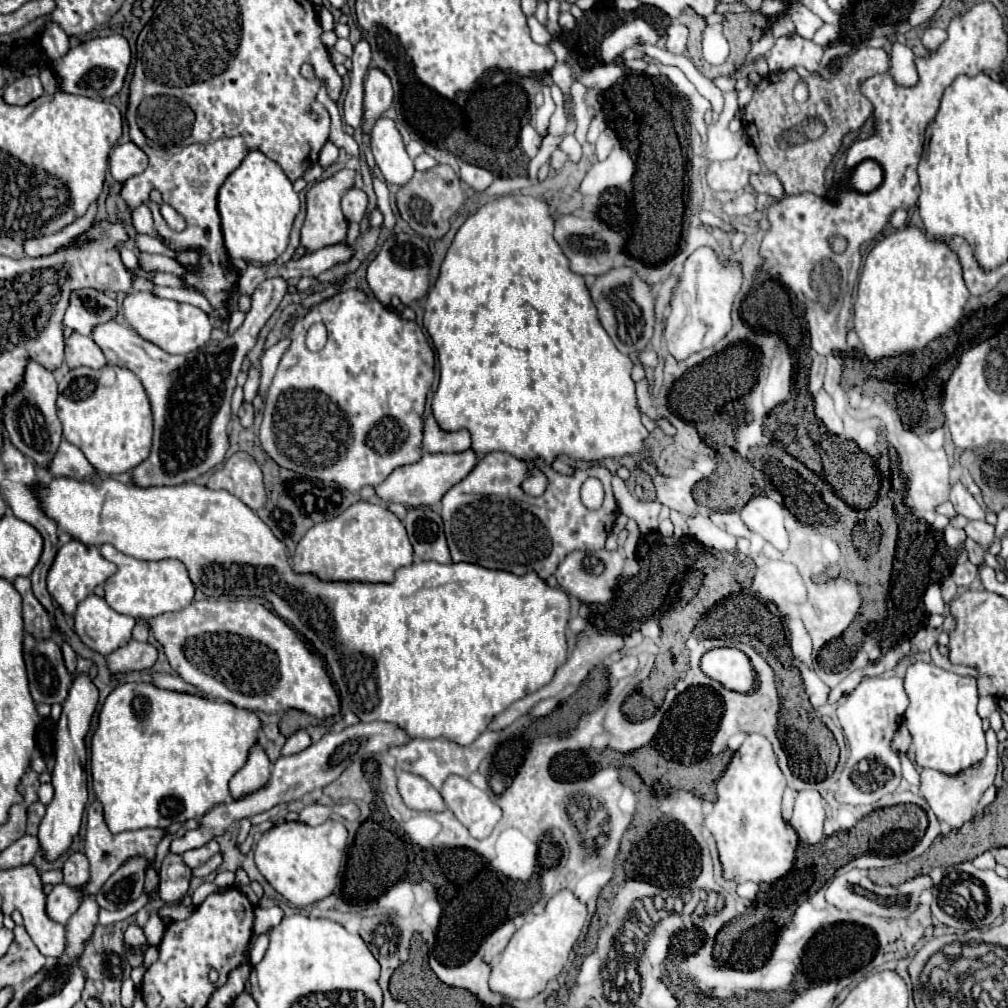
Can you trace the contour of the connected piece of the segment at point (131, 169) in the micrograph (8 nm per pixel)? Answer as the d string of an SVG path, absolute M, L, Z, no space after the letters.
M134 142L116 144L108 156L110 176L118 184L124 184L128 178L144 172L146 164L148 164L148 156Z

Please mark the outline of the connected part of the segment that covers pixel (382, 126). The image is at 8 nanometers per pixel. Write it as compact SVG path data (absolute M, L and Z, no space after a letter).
M382 116L372 130L372 154L380 166L386 182L406 184L414 176L414 160L404 148L402 134L394 120Z

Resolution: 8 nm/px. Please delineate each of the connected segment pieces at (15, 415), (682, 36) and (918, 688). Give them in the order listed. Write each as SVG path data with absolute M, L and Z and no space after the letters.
M30 362L24 374L22 388L6 398L6 404L2 410L2 422L8 434L8 440L18 450L22 450L22 454L32 458L34 464L42 470L50 468L50 458L54 458L62 442L62 424L56 416L56 396L58 396L58 390L56 390L54 374L42 368L40 364Z
M670 24L668 26L668 40L666 40L666 50L672 54L684 54L686 50L686 38L688 38L688 28L682 24Z
M914 662L904 676L904 690L910 706L904 712L904 726L912 734L912 750L922 768L956 774L986 756L982 718L976 712L976 678L948 672L934 662Z

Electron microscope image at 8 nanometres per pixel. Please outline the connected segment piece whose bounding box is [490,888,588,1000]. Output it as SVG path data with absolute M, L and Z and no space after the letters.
M566 888L549 898L545 894L527 913L515 916L516 934L508 942L500 960L492 966L490 988L516 1000L528 1000L540 994L568 962L570 950L580 938L586 916L586 904Z

